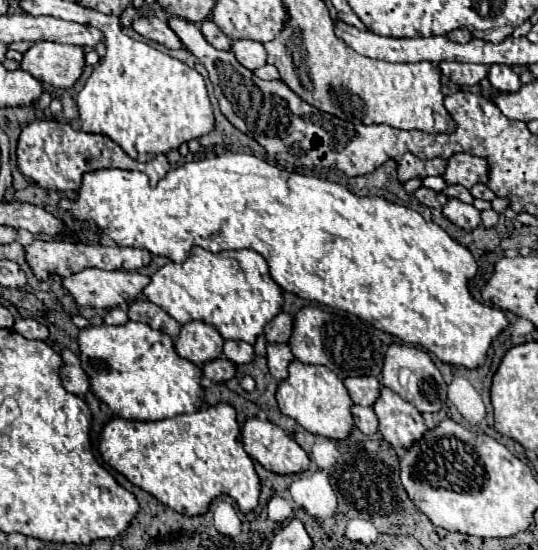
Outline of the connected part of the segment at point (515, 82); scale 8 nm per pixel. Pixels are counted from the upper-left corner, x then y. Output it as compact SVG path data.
M491 65L489 67L489 81L495 91L513 93L521 87L519 75L509 65Z

